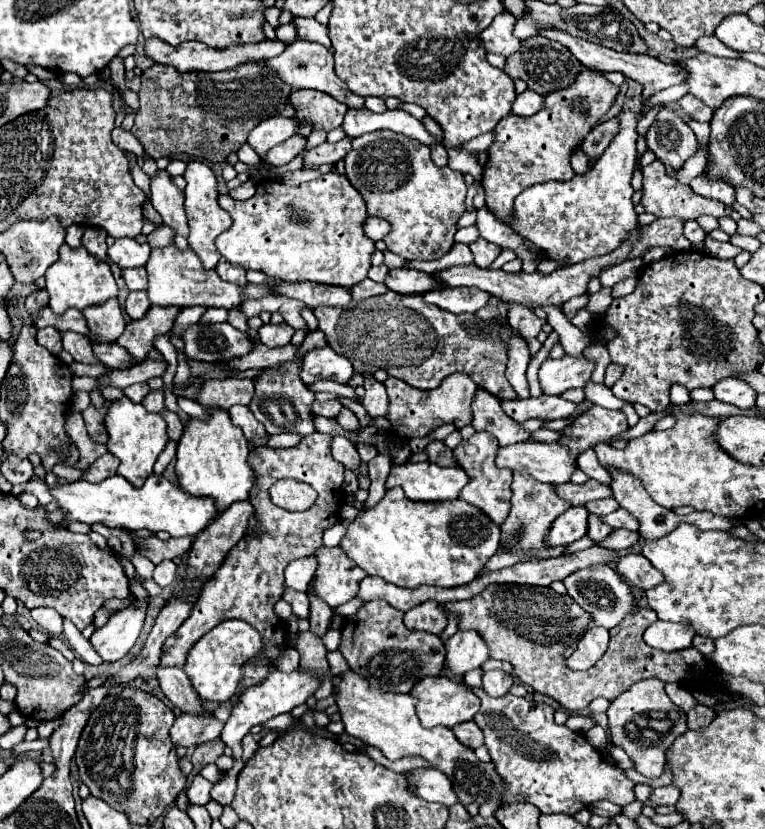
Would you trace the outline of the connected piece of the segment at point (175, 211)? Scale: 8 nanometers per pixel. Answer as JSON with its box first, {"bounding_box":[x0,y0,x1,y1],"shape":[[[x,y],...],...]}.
{"bounding_box":[151,170,187,248],"shape":[[[159,170],[151,178],[151,204],[153,208],[161,214],[163,222],[171,226],[177,236],[175,236],[175,246],[177,248],[187,248],[187,218],[185,218],[185,208],[183,208],[183,192],[173,184],[171,176],[167,170]]]}

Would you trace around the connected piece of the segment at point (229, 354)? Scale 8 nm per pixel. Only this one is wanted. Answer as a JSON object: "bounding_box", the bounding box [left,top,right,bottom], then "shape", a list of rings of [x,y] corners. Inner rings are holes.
{"bounding_box":[183,322,253,362],"shape":[[[229,322],[221,324],[191,324],[183,334],[183,352],[189,360],[201,360],[201,362],[219,362],[219,360],[231,360],[235,356],[247,354],[253,344],[251,340],[233,328]]]}

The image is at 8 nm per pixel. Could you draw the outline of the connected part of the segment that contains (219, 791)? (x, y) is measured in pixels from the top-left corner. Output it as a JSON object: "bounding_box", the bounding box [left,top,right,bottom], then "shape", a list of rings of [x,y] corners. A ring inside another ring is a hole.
{"bounding_box":[211,759,244,806],"shape":[[[235,759],[233,768],[229,772],[223,774],[221,782],[217,782],[211,790],[211,798],[215,802],[219,802],[221,806],[227,806],[231,800],[233,800],[233,794],[235,794],[235,788],[237,788],[237,778],[244,767],[242,759]]]}

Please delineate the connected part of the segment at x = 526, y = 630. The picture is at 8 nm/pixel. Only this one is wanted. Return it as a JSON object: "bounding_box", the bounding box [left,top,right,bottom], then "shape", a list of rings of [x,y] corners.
{"bounding_box":[443,584,717,712],"shape":[[[489,584],[475,598],[459,600],[459,602],[445,602],[443,608],[447,612],[457,612],[459,630],[475,630],[475,632],[481,634],[481,638],[489,646],[489,656],[491,658],[511,662],[513,672],[521,678],[523,684],[531,686],[535,692],[541,692],[541,694],[547,694],[547,696],[555,698],[565,710],[571,710],[571,712],[585,710],[591,704],[591,700],[599,698],[599,696],[603,696],[607,700],[615,700],[621,692],[631,688],[635,682],[641,682],[641,680],[647,680],[647,678],[659,678],[663,682],[679,682],[683,686],[689,686],[693,682],[693,686],[699,684],[699,688],[705,688],[705,690],[711,690],[713,686],[717,686],[717,672],[713,672],[711,664],[695,648],[685,648],[685,650],[677,650],[677,652],[661,652],[661,650],[655,650],[649,644],[645,644],[643,632],[645,632],[647,626],[651,626],[657,620],[657,614],[651,608],[637,608],[635,614],[625,616],[625,620],[619,626],[611,628],[609,630],[611,640],[609,640],[607,652],[597,660],[597,664],[593,668],[589,668],[585,672],[569,670],[565,666],[565,658],[561,656],[565,652],[565,648],[569,648],[573,644],[573,640],[579,636],[585,622],[593,620],[569,596],[555,594],[555,592],[551,592],[551,588],[541,588],[541,586]]]}

